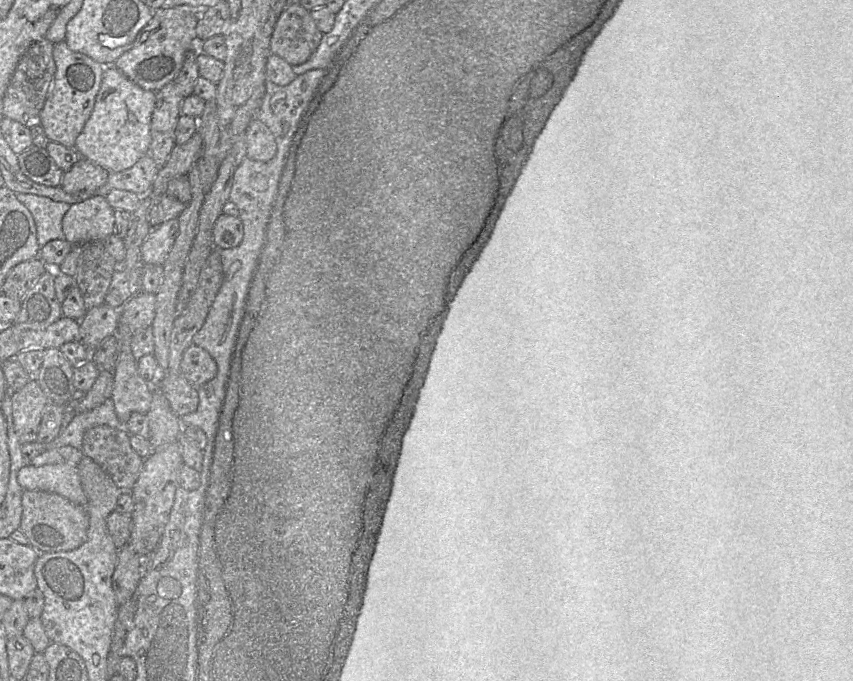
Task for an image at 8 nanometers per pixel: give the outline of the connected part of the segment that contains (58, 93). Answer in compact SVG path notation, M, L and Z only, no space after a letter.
M65 40L54 44L53 58L56 72L40 113L41 126L50 141L74 147L93 110L105 66L83 53L72 51Z

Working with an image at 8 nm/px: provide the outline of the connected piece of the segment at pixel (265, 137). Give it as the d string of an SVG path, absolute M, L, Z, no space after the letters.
M257 116L254 117L246 130L247 156L249 158L268 161L277 152L276 138Z

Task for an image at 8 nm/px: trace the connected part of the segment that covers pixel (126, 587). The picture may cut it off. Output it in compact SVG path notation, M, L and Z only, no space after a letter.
M128 543L118 550L118 561L112 575L112 588L118 605L125 604L133 597L144 564L144 558Z

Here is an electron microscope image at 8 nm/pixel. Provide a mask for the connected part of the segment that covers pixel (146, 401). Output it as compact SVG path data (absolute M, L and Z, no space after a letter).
M119 324L119 356L113 370L112 399L118 418L124 423L134 412L147 413L152 403L154 383L144 380L138 370L138 360L131 350L133 333Z

